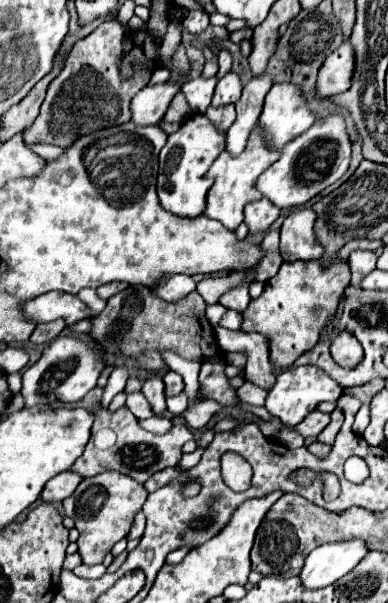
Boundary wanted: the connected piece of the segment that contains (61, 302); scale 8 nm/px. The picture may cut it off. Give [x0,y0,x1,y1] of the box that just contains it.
[25,292,95,326]

